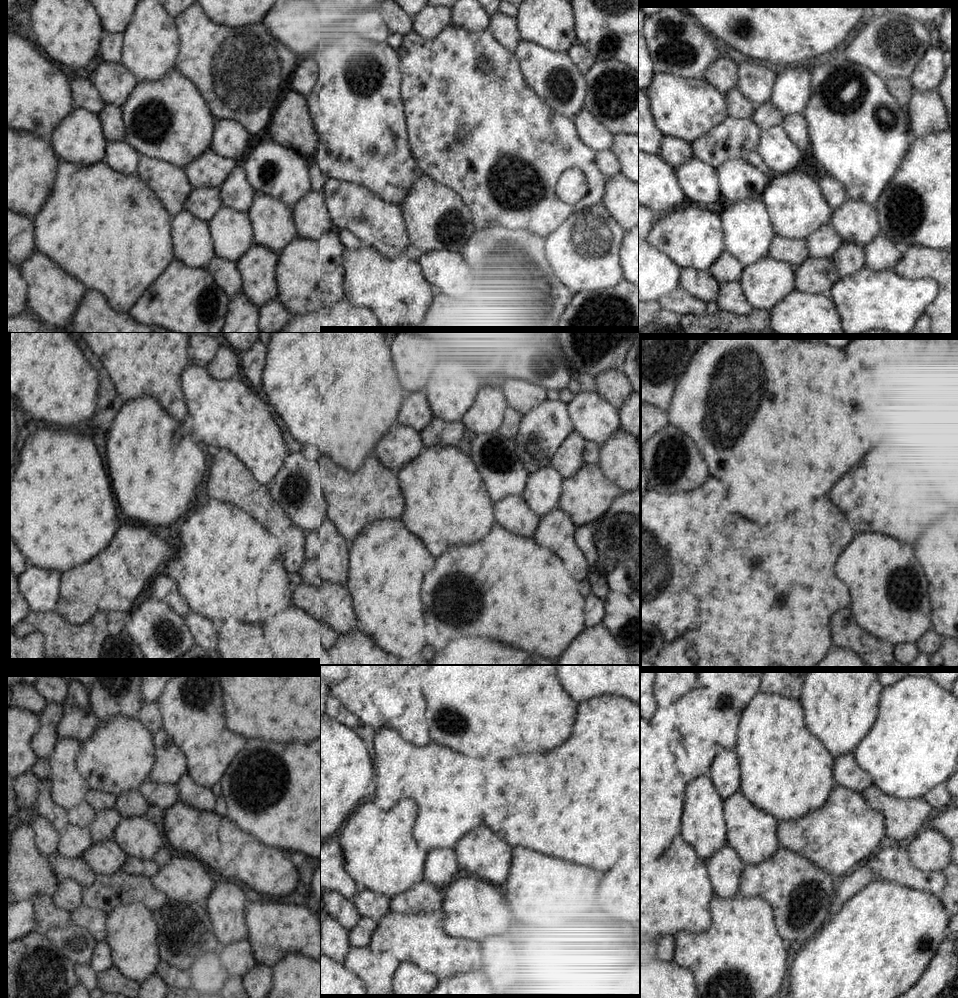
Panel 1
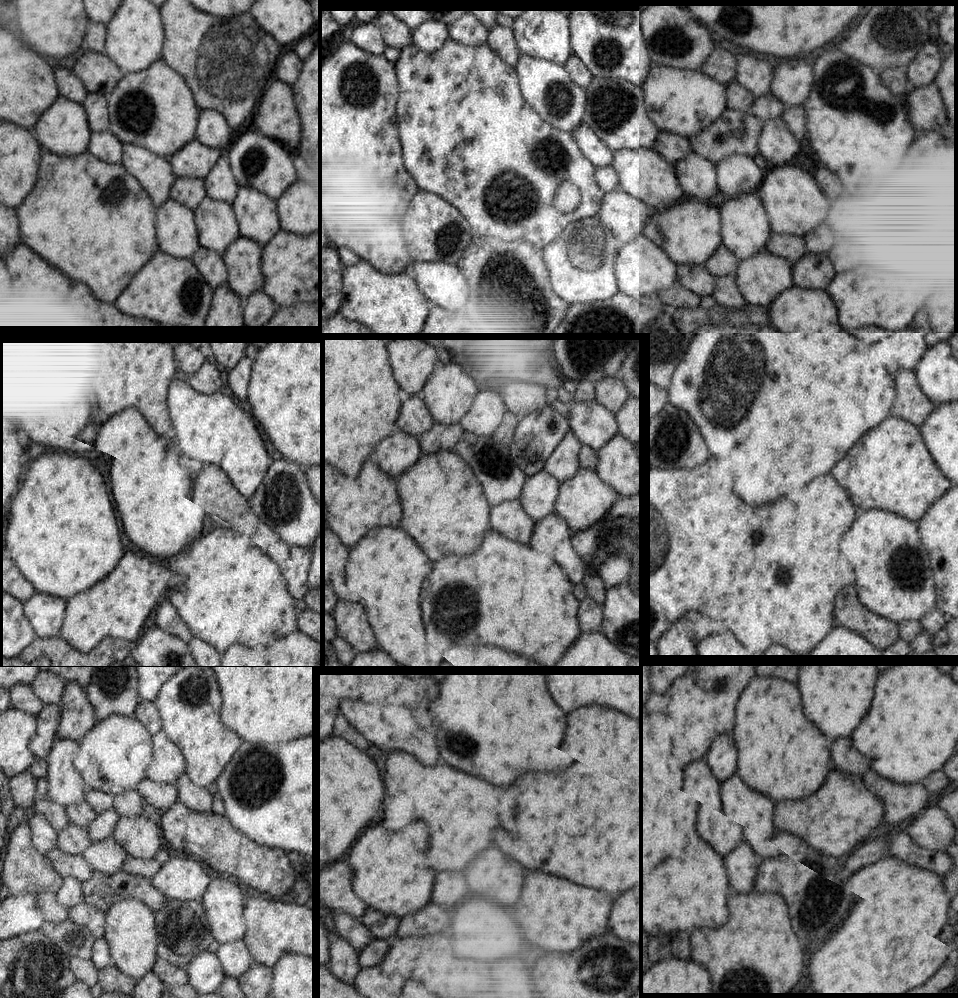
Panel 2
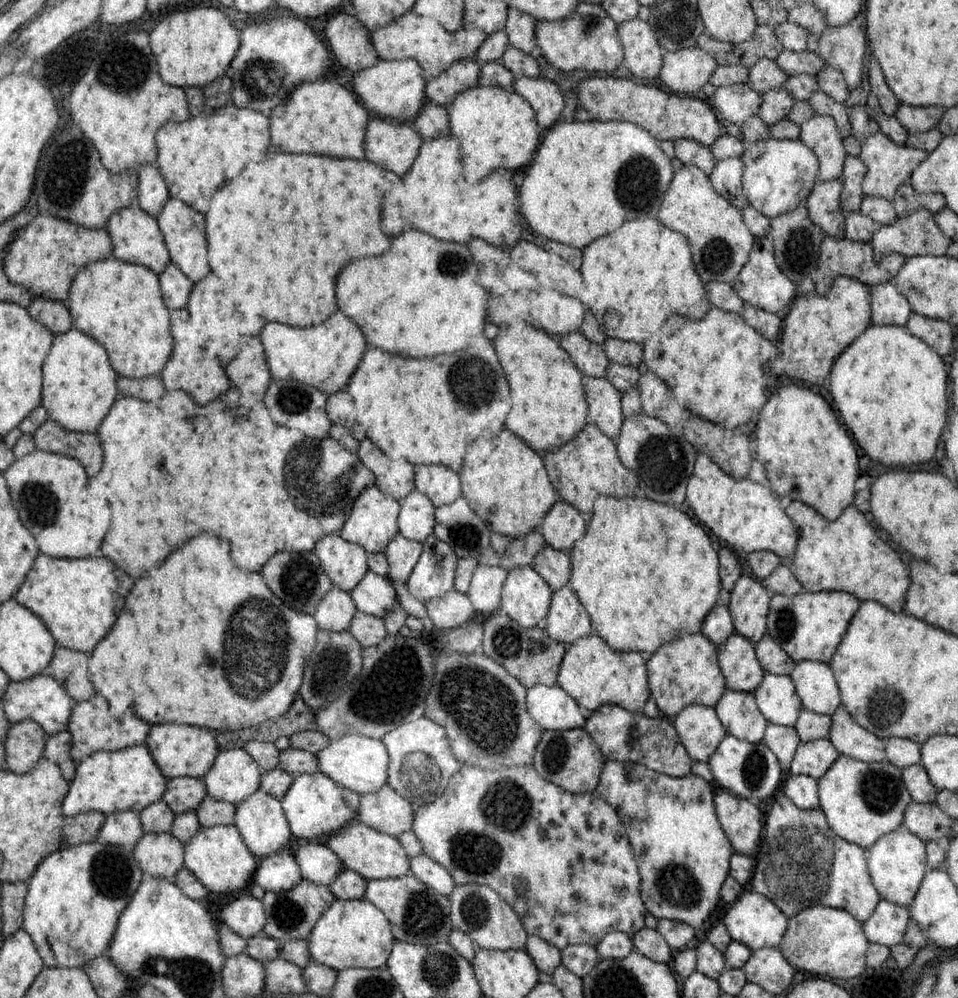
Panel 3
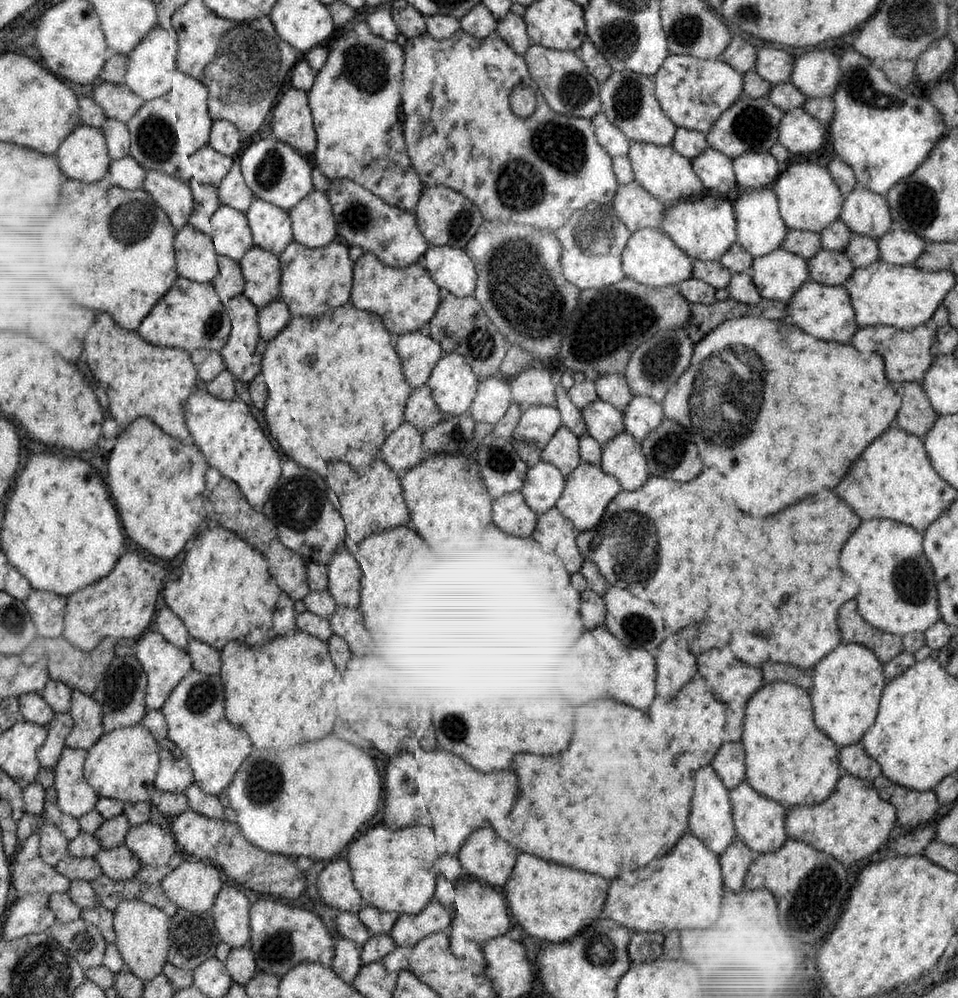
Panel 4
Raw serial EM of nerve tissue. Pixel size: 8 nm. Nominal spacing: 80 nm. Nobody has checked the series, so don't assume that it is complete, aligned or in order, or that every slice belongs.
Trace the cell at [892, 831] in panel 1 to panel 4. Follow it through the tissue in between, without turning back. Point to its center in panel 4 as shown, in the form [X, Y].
[914, 809]

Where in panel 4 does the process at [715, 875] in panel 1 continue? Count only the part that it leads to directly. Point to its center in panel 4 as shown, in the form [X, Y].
[735, 862]

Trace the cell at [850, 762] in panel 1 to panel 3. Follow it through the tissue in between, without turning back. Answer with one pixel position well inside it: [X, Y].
[55, 315]

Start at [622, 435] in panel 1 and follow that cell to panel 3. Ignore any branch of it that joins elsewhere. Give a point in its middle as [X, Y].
[345, 564]

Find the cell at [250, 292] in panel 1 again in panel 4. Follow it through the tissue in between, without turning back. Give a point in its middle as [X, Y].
[263, 272]

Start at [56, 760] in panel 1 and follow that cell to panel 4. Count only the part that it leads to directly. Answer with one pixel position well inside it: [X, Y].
[75, 796]

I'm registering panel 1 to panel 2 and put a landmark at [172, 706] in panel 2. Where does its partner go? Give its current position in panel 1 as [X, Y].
[178, 710]

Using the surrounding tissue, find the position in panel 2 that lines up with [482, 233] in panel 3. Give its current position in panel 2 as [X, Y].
[428, 773]

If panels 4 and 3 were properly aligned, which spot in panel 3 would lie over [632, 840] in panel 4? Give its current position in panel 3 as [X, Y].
[252, 191]

